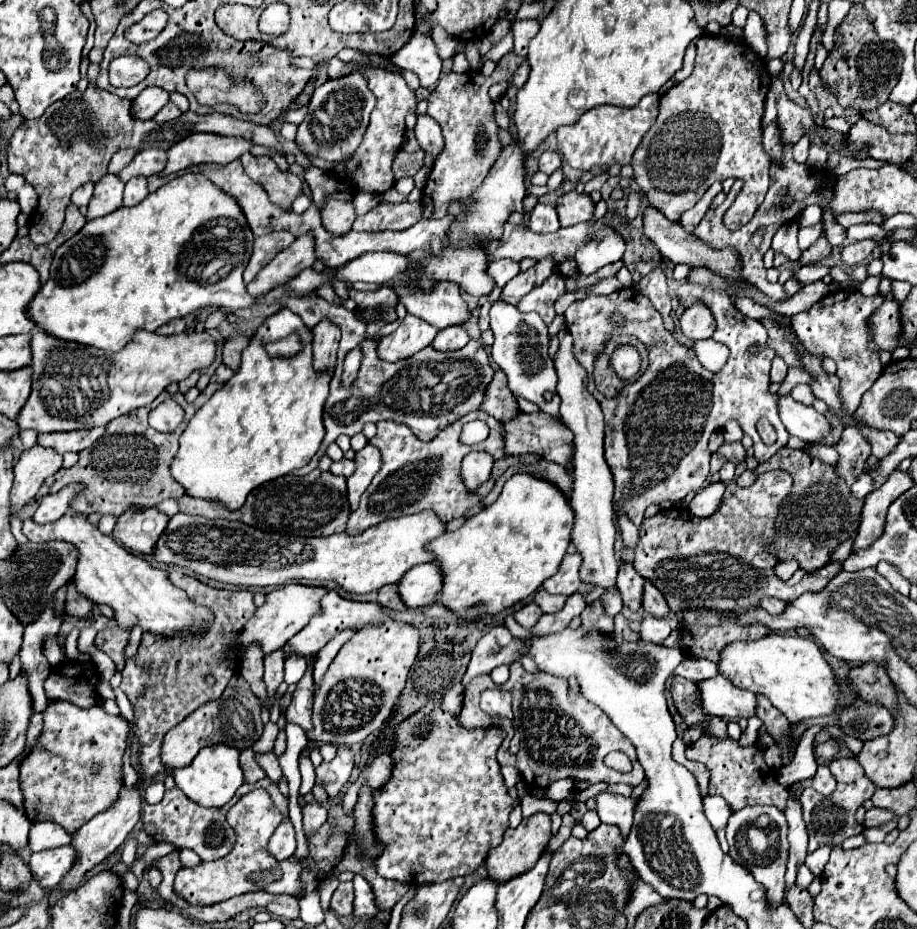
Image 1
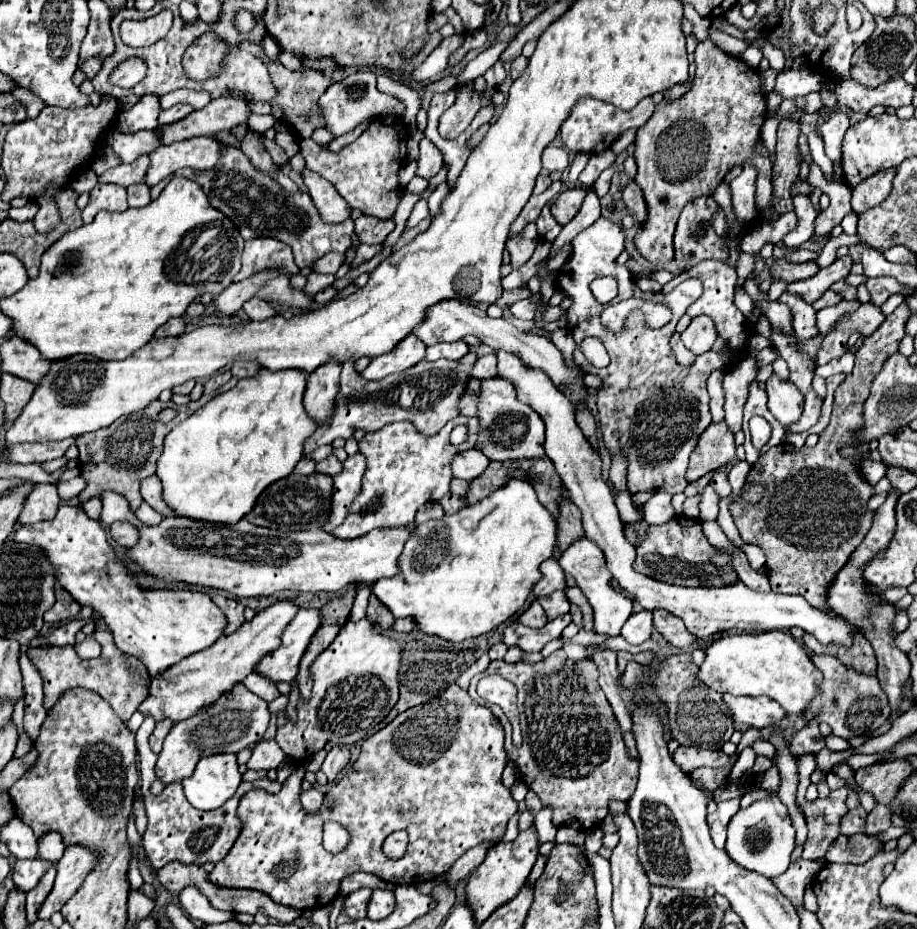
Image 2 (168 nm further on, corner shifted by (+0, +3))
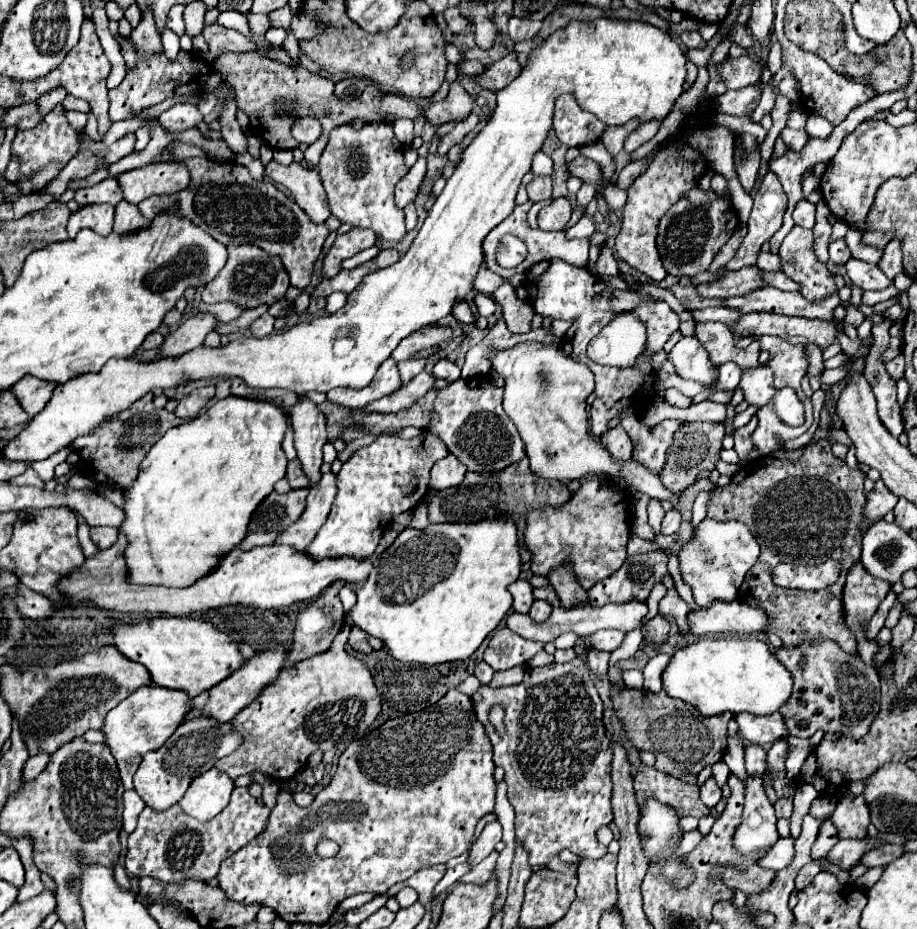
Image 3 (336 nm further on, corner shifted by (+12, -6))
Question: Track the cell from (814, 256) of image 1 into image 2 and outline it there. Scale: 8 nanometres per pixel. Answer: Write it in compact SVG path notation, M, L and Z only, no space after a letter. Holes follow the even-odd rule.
M774 259L768 265L768 271L770 271L770 277L774 281L792 283L792 281L802 281L802 279L808 279L808 277L816 275L818 273L818 265L814 261L808 261L808 263L790 263L786 259Z

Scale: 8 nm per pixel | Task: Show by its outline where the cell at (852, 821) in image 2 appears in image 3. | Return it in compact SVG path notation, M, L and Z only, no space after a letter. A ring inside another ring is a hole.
M826 820L826 822L822 824L820 836L818 836L818 840L816 840L814 848L812 848L812 858L826 856L826 854L834 848L836 842L838 842L838 830L836 830L836 826L832 824L832 820Z

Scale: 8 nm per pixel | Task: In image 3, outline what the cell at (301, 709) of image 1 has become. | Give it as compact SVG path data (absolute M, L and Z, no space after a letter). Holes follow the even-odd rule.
M334 582L330 584L316 600L312 600L300 614L298 614L298 620L296 620L296 628L294 628L294 642L292 642L292 648L288 652L288 658L286 658L286 664L288 666L294 666L296 662L304 660L304 658L310 658L310 656L316 656L320 652L326 652L334 640L334 636L340 632L340 628L344 626L344 610L342 610L342 602L338 598L338 592L340 588L344 586L344 582Z

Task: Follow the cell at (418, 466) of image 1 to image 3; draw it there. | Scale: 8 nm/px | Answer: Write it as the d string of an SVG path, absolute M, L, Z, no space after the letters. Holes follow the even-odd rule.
M430 430L410 440L382 434L370 446L358 448L338 472L338 496L332 512L306 552L314 558L372 556L388 524L398 514L412 510L426 496L432 464L448 454L442 438Z

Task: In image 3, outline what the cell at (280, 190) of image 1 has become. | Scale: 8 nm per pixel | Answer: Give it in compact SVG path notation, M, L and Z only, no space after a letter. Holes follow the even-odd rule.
M232 100L232 104L228 104L228 112L224 112L224 116L220 116L220 126L222 126L220 128L222 138L234 154L248 152L248 138L236 122L236 102L234 100Z

